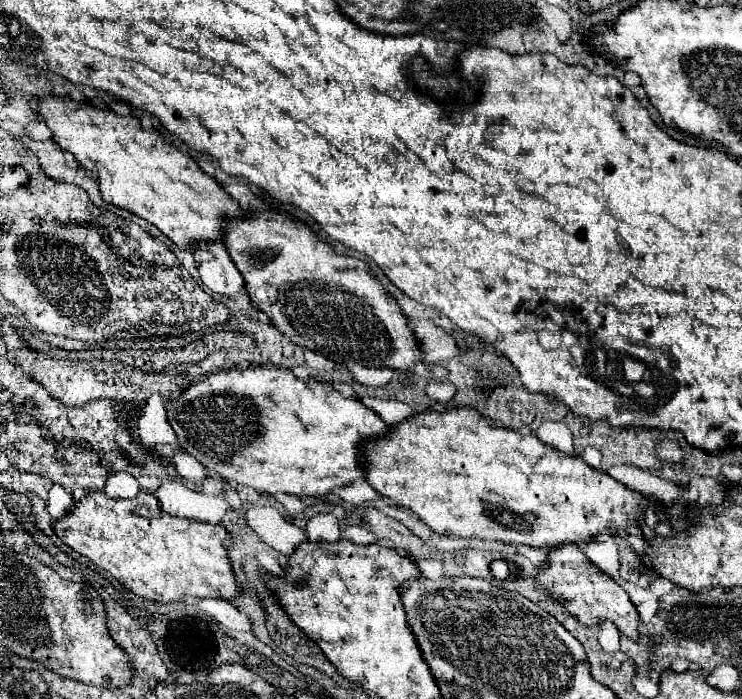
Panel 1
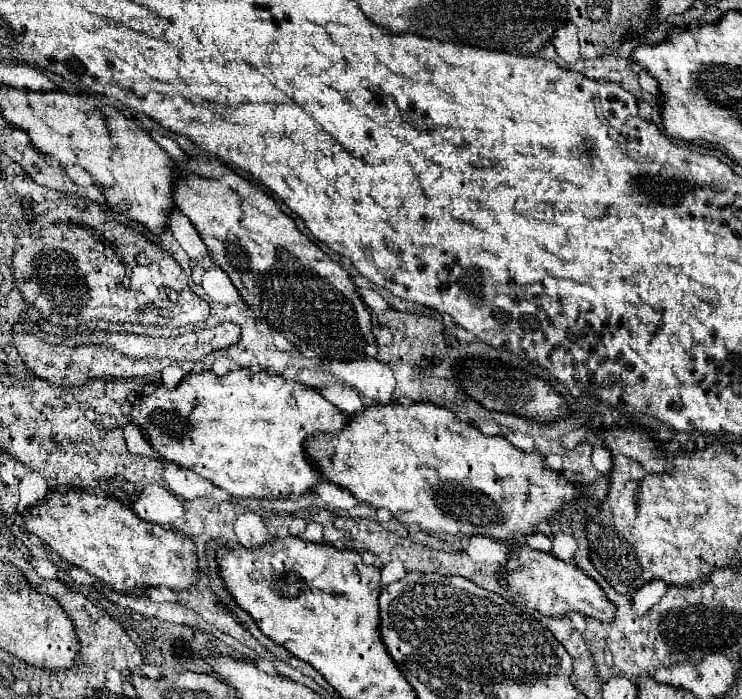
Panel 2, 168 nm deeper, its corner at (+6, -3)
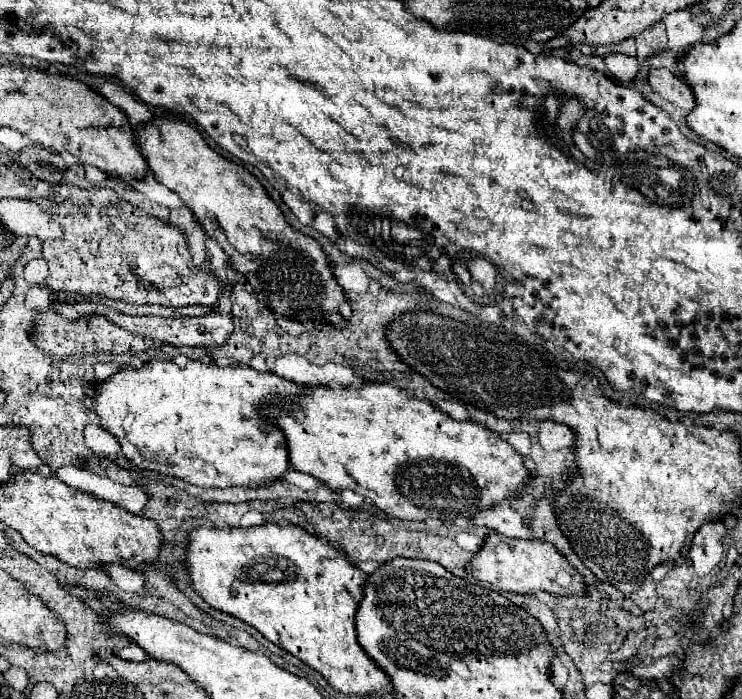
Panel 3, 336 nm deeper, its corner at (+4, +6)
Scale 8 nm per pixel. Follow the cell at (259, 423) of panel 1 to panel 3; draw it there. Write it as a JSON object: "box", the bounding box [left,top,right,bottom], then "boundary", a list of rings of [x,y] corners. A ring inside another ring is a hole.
{"box":[92,360,302,488],"boundary":[[[154,360],[154,362],[144,364],[138,370],[134,370],[134,368],[122,368],[120,372],[112,374],[108,380],[102,380],[96,386],[96,392],[92,394],[92,400],[94,400],[92,412],[98,416],[98,426],[104,428],[106,432],[110,432],[118,440],[118,444],[122,446],[122,454],[136,468],[144,468],[144,470],[154,470],[154,472],[160,472],[160,474],[168,474],[168,476],[180,478],[180,480],[184,480],[188,484],[204,486],[204,488],[228,488],[228,486],[256,488],[256,486],[264,486],[268,482],[274,482],[290,466],[284,436],[282,436],[282,432],[276,426],[272,426],[268,420],[264,420],[260,416],[260,404],[266,398],[276,398],[276,396],[280,396],[280,398],[296,398],[300,392],[302,392],[302,388],[298,384],[288,382],[284,378],[278,378],[272,372],[258,372],[258,370],[250,368],[250,366],[224,366],[224,368],[220,368],[216,364],[202,364],[202,362],[196,362],[196,360],[190,360],[186,366],[178,366],[172,360],[162,360],[162,362],[160,360]]]}

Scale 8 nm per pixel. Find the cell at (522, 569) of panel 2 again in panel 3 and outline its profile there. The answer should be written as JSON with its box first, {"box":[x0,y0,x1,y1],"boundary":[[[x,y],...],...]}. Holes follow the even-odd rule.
{"box":[466,532,584,596],"boundary":[[[492,532],[486,536],[482,548],[472,556],[472,562],[468,562],[466,570],[476,580],[492,584],[496,590],[508,590],[516,594],[532,594],[542,590],[564,596],[584,592],[584,578],[564,560],[566,558],[554,550],[550,542],[518,540]]]}

